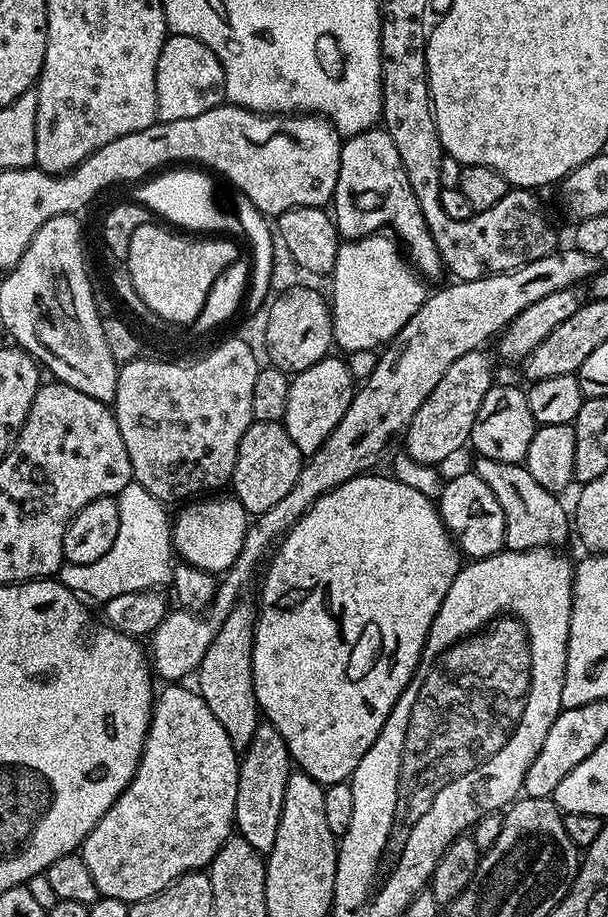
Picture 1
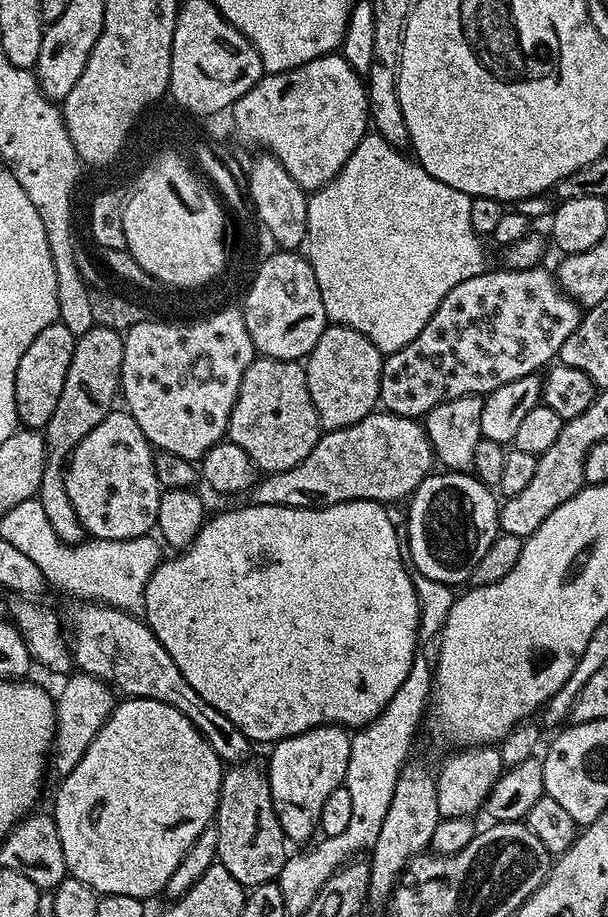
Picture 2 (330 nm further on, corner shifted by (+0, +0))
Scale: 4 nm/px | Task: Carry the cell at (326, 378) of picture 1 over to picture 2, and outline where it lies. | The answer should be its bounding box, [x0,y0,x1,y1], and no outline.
[304,323,384,432]

